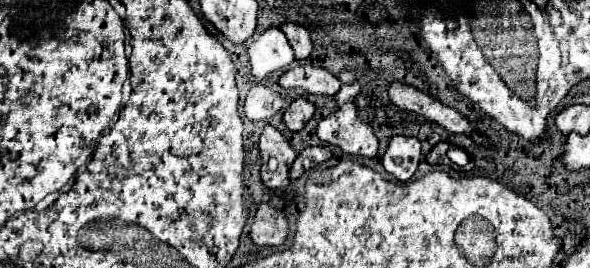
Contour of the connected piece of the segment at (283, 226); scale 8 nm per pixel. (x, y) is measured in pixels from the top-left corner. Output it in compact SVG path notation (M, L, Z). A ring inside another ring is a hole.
M260 203L254 215L250 237L256 245L282 245L290 227L286 217L268 203Z

